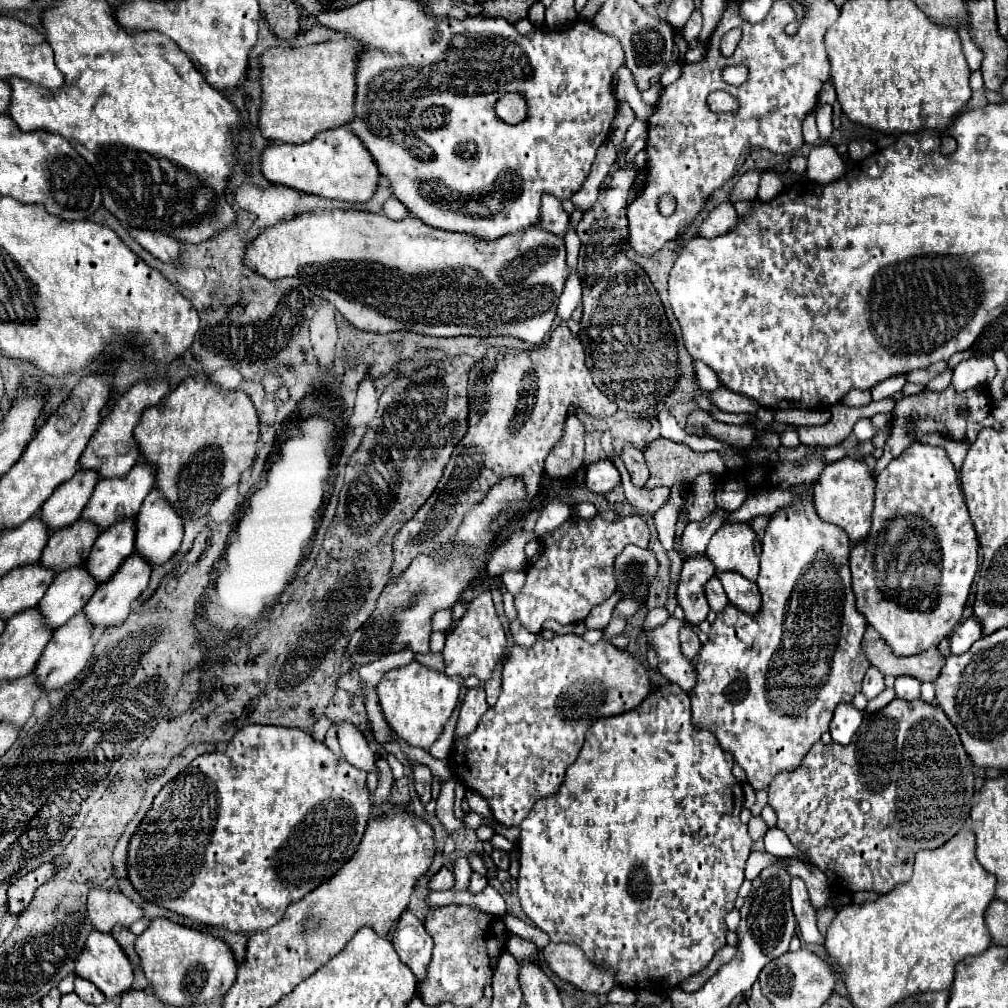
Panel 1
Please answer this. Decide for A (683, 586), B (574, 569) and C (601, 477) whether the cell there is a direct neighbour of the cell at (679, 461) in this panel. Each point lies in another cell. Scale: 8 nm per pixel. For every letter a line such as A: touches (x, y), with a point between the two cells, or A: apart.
A: apart
B: apart
C: apart

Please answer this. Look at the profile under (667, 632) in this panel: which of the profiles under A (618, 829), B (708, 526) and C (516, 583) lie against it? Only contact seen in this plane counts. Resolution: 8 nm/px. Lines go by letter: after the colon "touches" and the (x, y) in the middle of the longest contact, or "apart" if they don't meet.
A: touches (677, 685)
B: apart
C: apart

